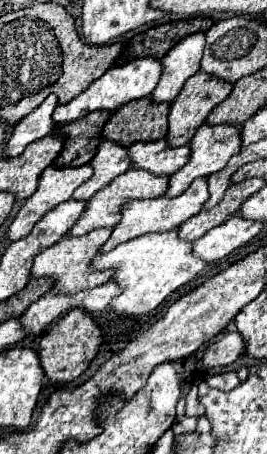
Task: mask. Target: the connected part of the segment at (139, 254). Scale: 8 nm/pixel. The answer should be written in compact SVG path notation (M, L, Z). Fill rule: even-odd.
M178 230L168 232L156 232L156 234L144 234L140 238L128 240L120 246L116 246L108 254L98 254L92 262L94 270L106 270L114 268L114 280L124 288L124 292L112 300L110 308L116 314L130 314L140 316L152 312L156 306L160 306L172 292L186 286L190 280L196 278L198 272L206 268L206 262L202 258L196 258L192 254L192 242L184 242L178 238Z

